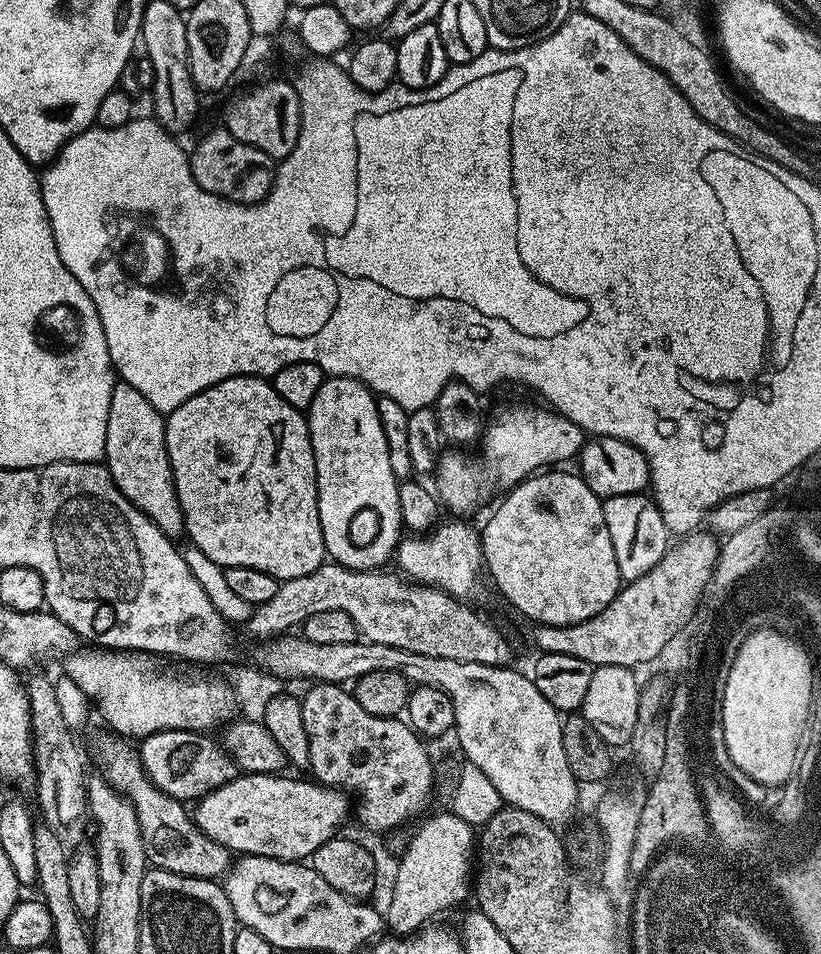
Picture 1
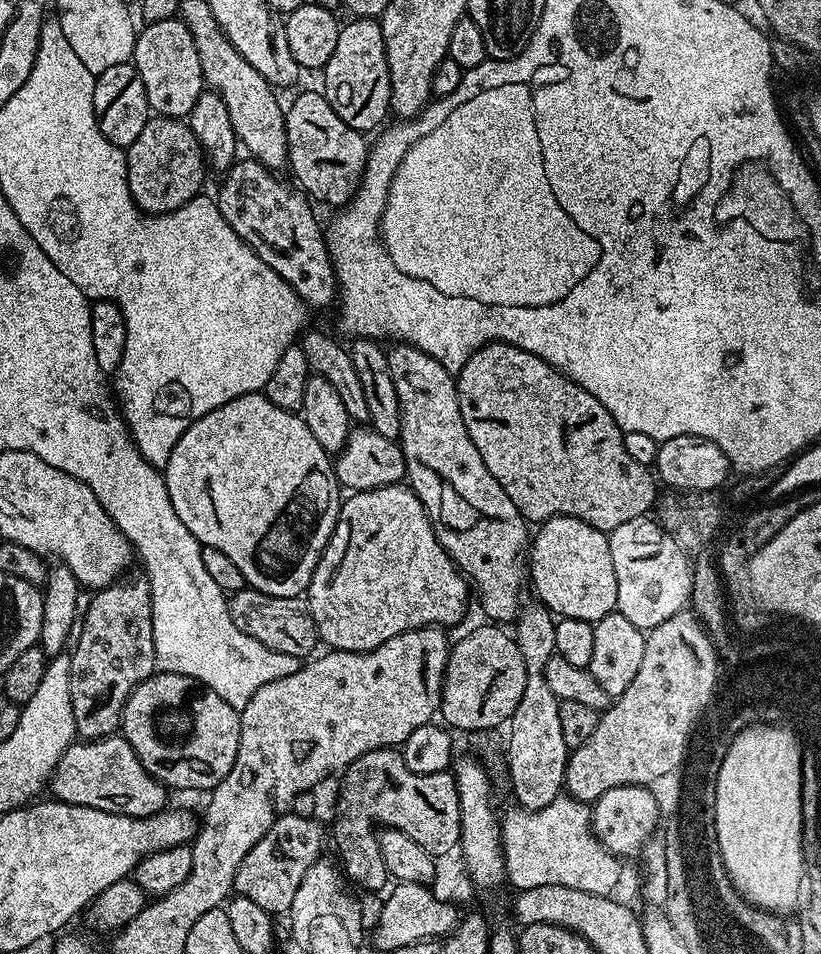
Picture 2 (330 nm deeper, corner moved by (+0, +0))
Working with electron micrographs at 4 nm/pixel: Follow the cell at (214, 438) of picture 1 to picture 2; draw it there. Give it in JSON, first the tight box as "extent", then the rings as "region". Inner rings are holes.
{"extent":[162,391,342,597],"region":[[[263,391],[239,396],[210,410],[210,414],[195,420],[182,434],[182,438],[178,438],[174,450],[170,450],[170,458],[164,463],[162,471],[166,490],[170,490],[170,502],[174,502],[174,510],[178,514],[178,518],[182,518],[182,522],[186,522],[186,530],[190,530],[190,534],[194,534],[194,538],[201,546],[222,550],[222,554],[227,554],[234,561],[234,566],[238,566],[238,570],[242,570],[247,587],[256,588],[262,594],[271,596],[303,597],[307,593],[308,584],[312,581],[320,555],[324,553],[326,542],[336,525],[342,503],[342,495],[340,496],[342,488],[337,483],[333,457],[322,446],[318,446],[318,438],[314,438],[314,434],[310,434],[310,426],[306,426],[303,416],[282,410],[282,406],[274,406],[274,402],[267,400]]]}

